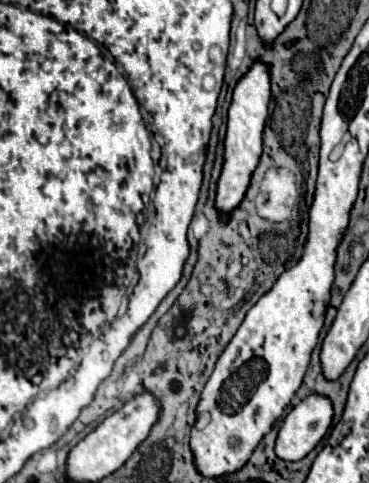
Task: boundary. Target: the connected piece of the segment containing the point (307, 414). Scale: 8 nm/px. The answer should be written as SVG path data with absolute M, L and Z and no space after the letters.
M319 394L307 396L285 416L277 434L275 454L285 462L303 460L325 436L331 420L331 400Z

